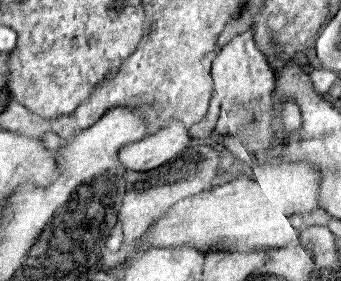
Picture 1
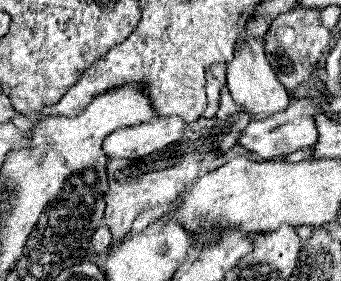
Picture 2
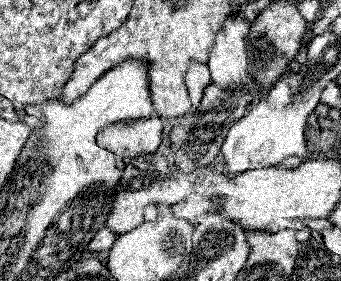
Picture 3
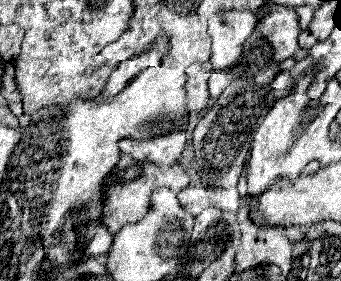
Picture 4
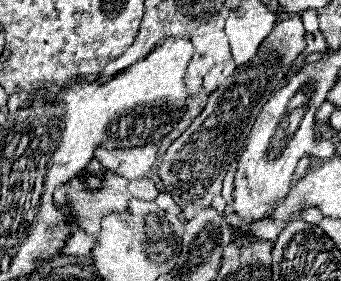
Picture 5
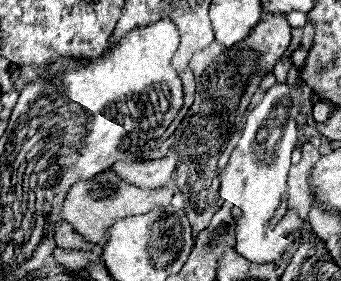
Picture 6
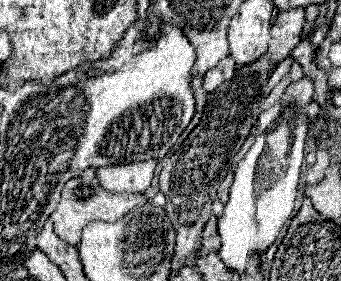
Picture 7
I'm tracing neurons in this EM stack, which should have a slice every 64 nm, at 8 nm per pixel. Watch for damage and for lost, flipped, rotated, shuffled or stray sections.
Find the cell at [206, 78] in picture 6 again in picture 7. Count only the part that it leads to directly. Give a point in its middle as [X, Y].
[191, 180]

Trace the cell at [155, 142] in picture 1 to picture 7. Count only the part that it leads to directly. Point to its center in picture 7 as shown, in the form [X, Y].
[133, 178]

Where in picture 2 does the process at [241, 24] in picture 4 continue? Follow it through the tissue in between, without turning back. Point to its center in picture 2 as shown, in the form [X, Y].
[254, 85]

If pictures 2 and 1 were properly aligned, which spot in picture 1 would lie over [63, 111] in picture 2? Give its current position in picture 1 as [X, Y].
[78, 122]

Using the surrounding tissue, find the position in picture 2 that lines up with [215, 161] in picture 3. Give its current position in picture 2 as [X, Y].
[240, 156]

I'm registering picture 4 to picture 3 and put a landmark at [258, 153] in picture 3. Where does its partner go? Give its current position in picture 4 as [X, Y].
[281, 154]

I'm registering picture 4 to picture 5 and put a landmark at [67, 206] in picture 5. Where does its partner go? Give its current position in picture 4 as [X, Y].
[85, 206]

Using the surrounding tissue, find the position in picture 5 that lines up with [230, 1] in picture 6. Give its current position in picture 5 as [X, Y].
[244, 12]

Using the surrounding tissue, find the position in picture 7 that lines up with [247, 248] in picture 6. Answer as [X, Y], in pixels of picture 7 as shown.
[237, 251]

